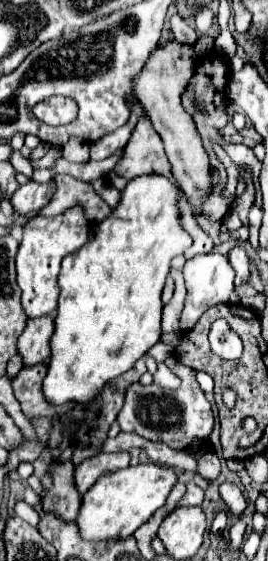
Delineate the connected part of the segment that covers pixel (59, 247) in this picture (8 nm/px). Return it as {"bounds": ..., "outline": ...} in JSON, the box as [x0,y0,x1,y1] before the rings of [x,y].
{"bounds":[17,206,91,318],"outline":[[[73,206],[55,218],[37,214],[25,224],[23,240],[17,252],[17,284],[23,290],[23,310],[29,318],[53,314],[57,310],[57,274],[61,270],[61,260],[65,254],[79,250],[87,242],[89,230],[91,228],[83,206]]]}

